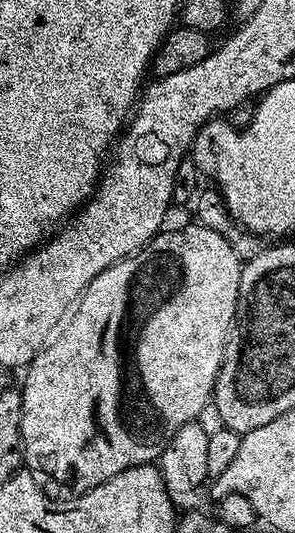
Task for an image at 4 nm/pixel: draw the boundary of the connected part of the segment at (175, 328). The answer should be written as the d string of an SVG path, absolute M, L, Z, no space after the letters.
M199 223L184 225L181 229L165 228L149 245L144 246L137 253L133 253L130 257L123 257L118 263L106 267L102 275L98 275L84 288L84 294L76 302L59 332L26 366L26 372L23 374L25 375L24 385L22 384L24 398L20 424L23 464L37 474L45 473L56 481L65 481L70 488L76 489L72 491L98 487L114 479L114 475L126 471L131 465L153 464L175 433L186 423L197 420L204 408L209 408L212 391L216 388L216 376L224 358L228 334L232 332L236 319L241 268L242 258L236 254L236 248L227 236Z

